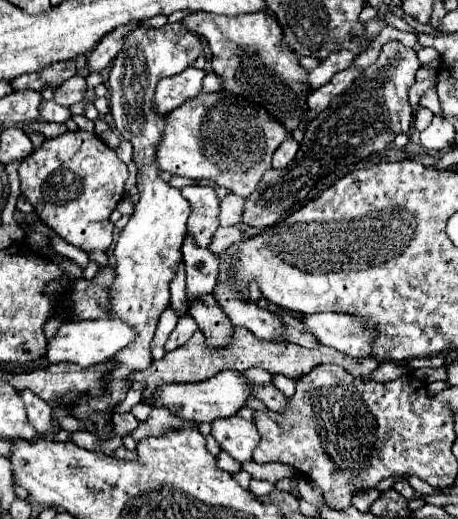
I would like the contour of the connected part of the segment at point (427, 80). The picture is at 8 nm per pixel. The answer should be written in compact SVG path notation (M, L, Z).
M419 68L415 74L415 84L409 88L409 102L413 106L413 110L419 108L419 98L425 90L433 88L437 82L437 72L429 70L429 68Z

